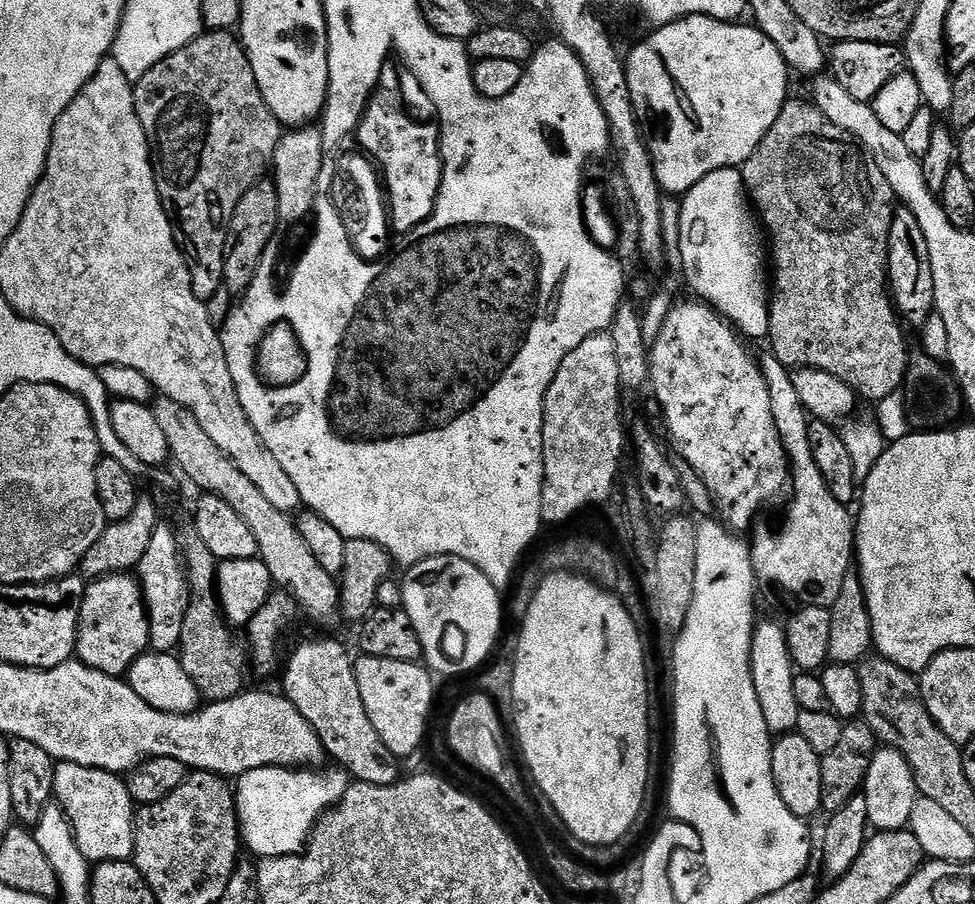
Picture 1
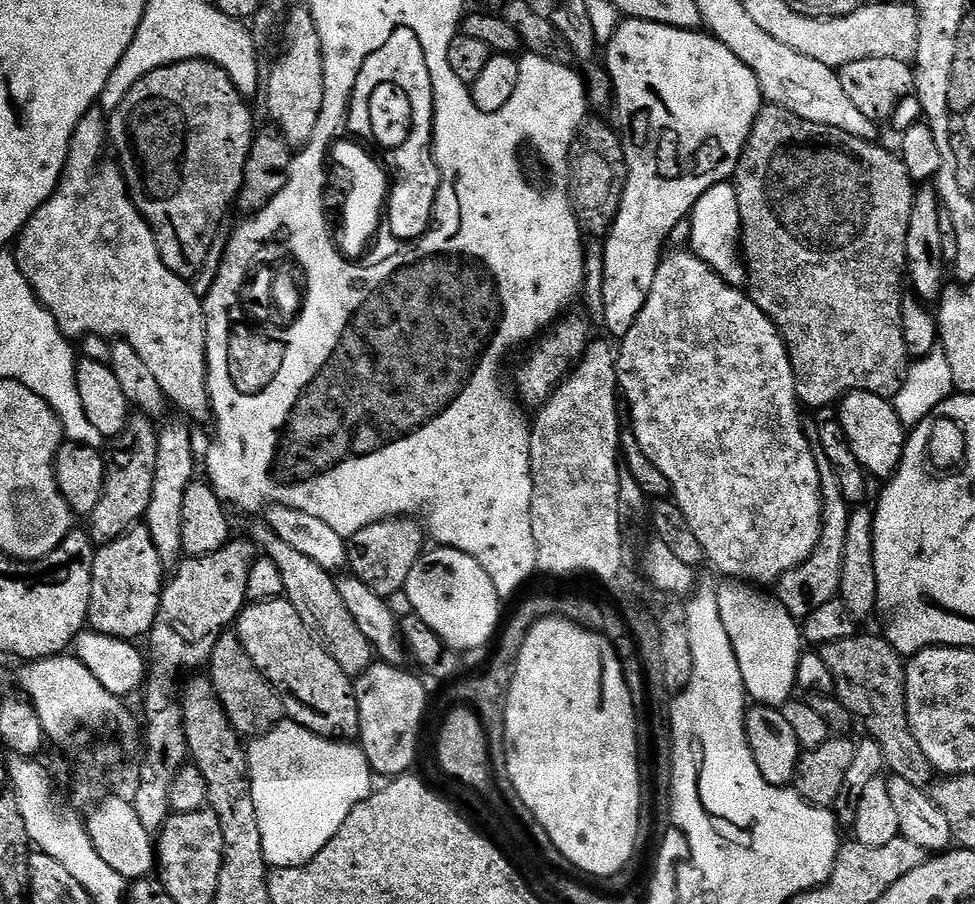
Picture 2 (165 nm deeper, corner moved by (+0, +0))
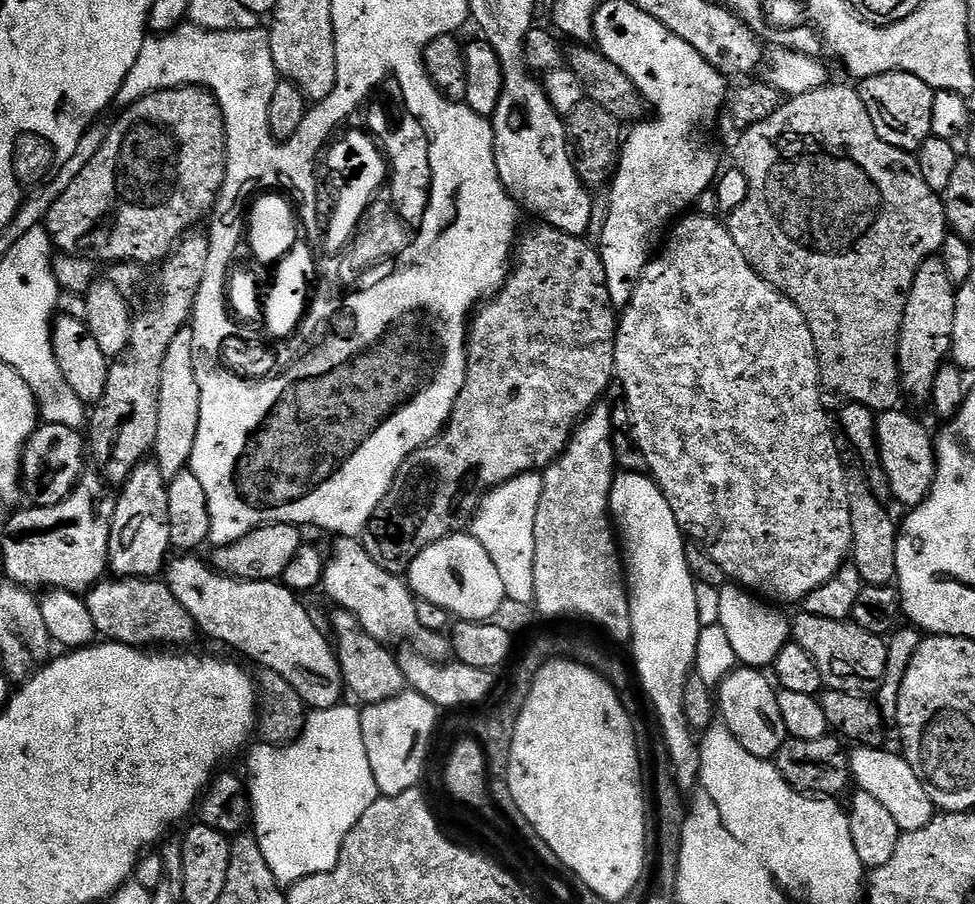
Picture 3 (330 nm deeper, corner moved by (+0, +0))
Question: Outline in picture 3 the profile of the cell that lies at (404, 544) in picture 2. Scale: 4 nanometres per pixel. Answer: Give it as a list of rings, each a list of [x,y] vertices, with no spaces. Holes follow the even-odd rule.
[[[536,227],[540,228],[526,233],[525,236],[523,233],[519,237],[518,247],[514,252],[514,267],[508,279],[505,280],[503,288],[471,317],[468,330],[468,377],[458,394],[452,417],[445,424],[443,433],[437,436],[431,444],[422,446],[417,452],[404,459],[400,471],[396,473],[392,489],[386,494],[383,506],[377,508],[368,527],[363,529],[362,543],[365,550],[370,554],[370,558],[374,558],[374,562],[378,562],[378,566],[382,566],[387,572],[407,573],[414,558],[418,558],[422,550],[426,550],[432,544],[437,544],[440,540],[445,540],[450,535],[463,533],[471,525],[472,519],[476,517],[481,500],[499,484],[513,480],[516,476],[527,476],[537,470],[547,468],[550,464],[555,464],[556,459],[563,454],[572,440],[572,433],[576,431],[577,424],[597,404],[601,403],[603,396],[600,395],[607,390],[608,383],[613,383],[616,370],[618,312],[610,302],[610,290],[606,290],[606,270],[602,266],[600,253],[587,239],[571,236],[556,228]]]

